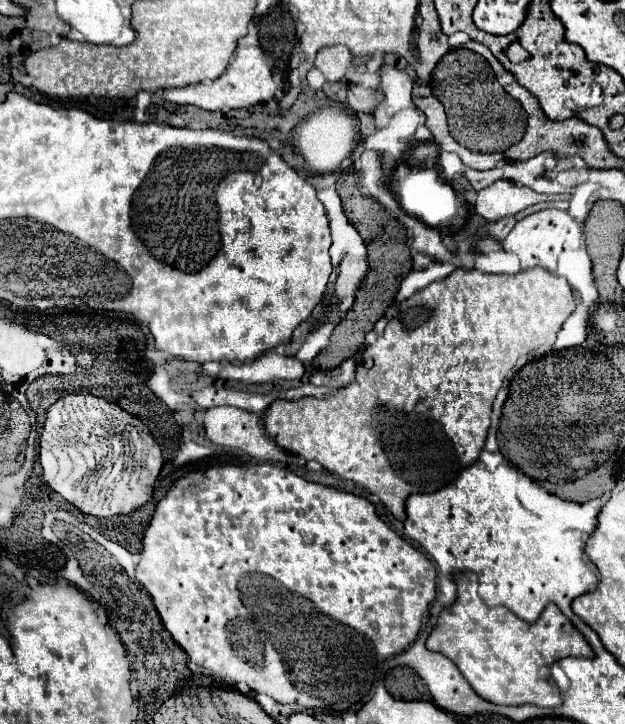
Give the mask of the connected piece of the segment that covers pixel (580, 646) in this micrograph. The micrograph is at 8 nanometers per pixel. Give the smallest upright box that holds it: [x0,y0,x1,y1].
[426,571,592,707]

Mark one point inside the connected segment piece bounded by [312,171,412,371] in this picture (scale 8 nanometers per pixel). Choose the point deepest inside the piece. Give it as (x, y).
(389, 259)

